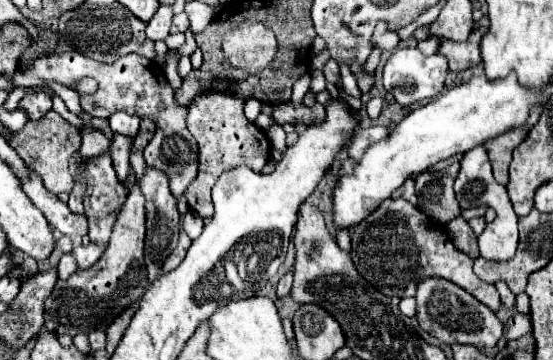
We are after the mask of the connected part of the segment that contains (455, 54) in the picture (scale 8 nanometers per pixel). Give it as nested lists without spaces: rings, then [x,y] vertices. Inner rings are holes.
[[[476,28],[464,42],[452,42],[452,40],[442,40],[438,54],[442,54],[448,60],[448,66],[452,72],[468,70],[476,64],[482,62],[480,58],[480,40],[488,32],[488,28]]]

